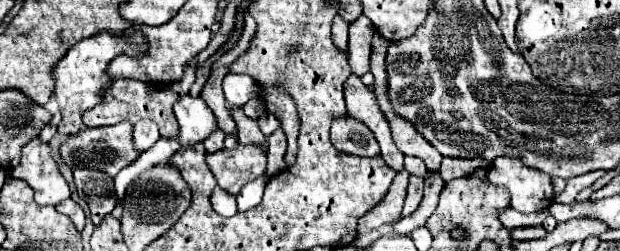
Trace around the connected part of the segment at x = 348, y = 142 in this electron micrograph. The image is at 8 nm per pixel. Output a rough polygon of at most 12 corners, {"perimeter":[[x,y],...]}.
{"perimeter":[[333,119],[331,141],[339,151],[377,157],[379,143],[365,123]]}

